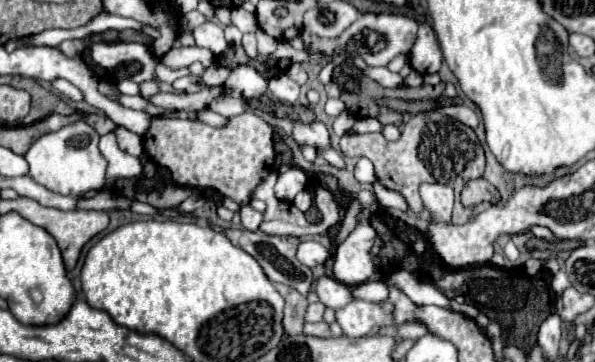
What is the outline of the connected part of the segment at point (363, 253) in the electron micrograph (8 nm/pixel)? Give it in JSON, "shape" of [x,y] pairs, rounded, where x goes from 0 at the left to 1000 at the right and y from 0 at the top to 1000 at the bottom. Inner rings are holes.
{"shape":[[[608,525],[602,536],[602,552],[608,564],[608,586],[602,591],[598,630],[565,685],[565,707],[561,707],[561,768],[585,790],[602,790],[615,779],[632,740],[625,724],[615,724],[622,718],[618,663],[625,663],[625,652],[632,646],[632,635],[622,624],[622,591],[635,580],[629,558],[632,547],[629,547],[629,530]]]}

